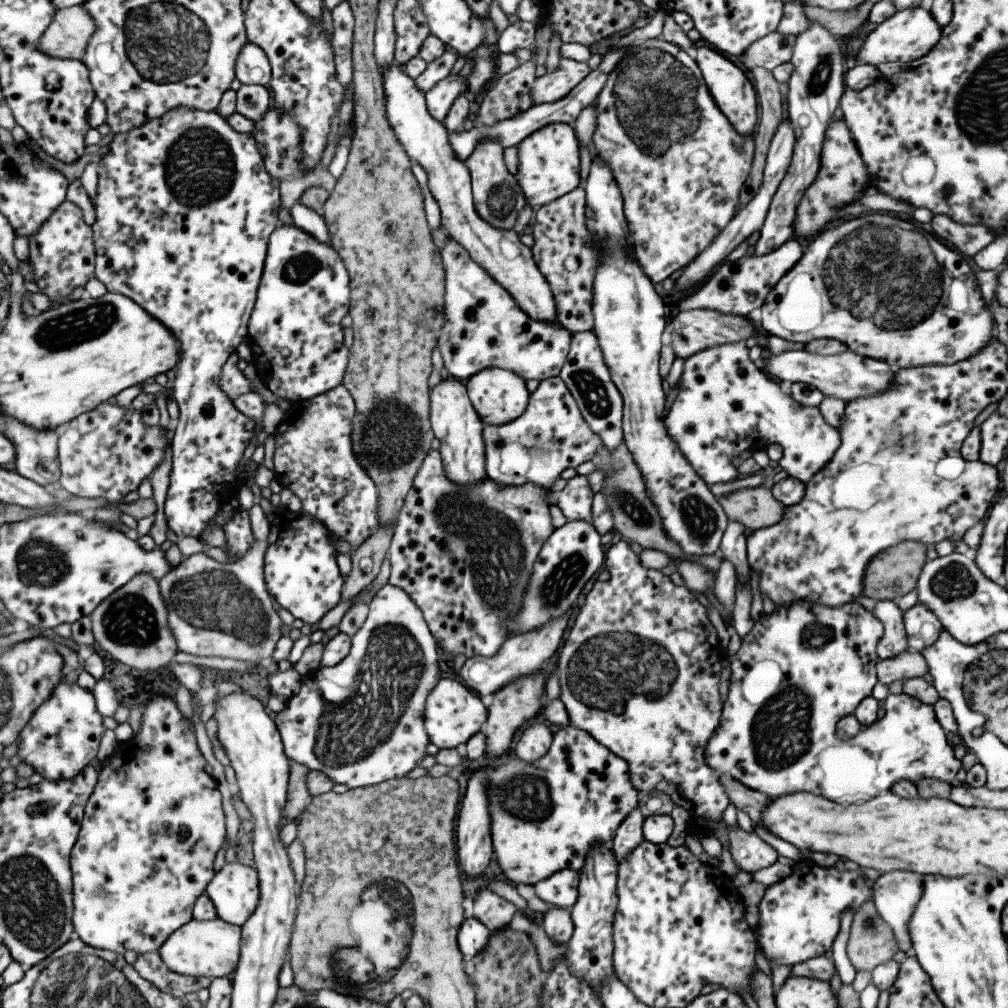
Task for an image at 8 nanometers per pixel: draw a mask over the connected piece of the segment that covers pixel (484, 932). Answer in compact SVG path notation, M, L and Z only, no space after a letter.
M464 919L457 934L457 943L464 962L472 960L488 944L491 932L478 919Z

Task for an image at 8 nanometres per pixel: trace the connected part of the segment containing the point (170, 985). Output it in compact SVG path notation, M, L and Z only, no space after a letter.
M157 951L138 955L133 965L144 980L154 983L159 989L178 998L188 993L197 994L202 988L209 988L211 983L210 979L197 979L171 971L162 962Z

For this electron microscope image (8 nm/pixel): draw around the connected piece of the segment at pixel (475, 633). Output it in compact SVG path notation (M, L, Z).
M430 449L426 455L418 474L412 483L412 488L406 495L404 504L399 510L399 515L393 528L393 537L389 546L387 559L391 564L391 573L389 583L401 588L416 603L416 606L422 611L424 620L432 636L436 639L438 646L444 652L450 652L452 656L464 654L478 654L485 657L493 657L503 646L509 636L509 628L505 621L512 619L520 612L523 607L523 598L527 591L529 580L532 576L535 560L539 558L539 552L543 544L550 538L554 532L555 526L552 524L549 496L544 488L540 488L537 483L524 483L518 486L502 486L486 476L480 482L471 485L461 485L452 482L445 473L444 463L439 450Z

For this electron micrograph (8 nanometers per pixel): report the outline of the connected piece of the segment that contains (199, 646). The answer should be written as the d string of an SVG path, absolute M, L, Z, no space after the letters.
M254 503L249 509L249 517L256 540L241 559L224 564L208 557L206 552L195 553L184 558L177 567L159 580L161 595L168 609L167 621L180 651L194 656L206 656L206 658L220 656L256 662L262 658L264 660L270 658L276 643L284 636L280 631L283 623L274 610L273 598L265 585L264 563L269 521L259 503Z

